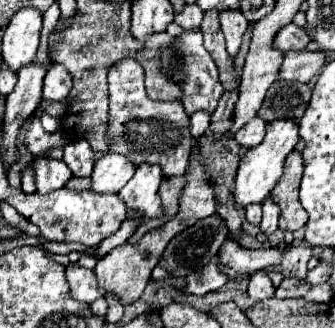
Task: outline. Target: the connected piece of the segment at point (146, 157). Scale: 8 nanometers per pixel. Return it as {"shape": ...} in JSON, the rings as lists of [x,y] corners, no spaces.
{"shape":[[[134,59],[118,61],[108,73],[110,89],[110,151],[126,155],[132,163],[158,163],[166,177],[184,175],[192,149],[190,123],[180,101],[152,101],[144,89],[144,69]]]}

